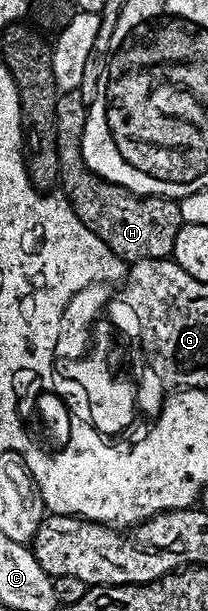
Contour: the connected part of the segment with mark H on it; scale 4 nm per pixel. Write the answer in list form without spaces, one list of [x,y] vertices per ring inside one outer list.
[[[64,91],[57,101],[57,161],[59,162],[59,183],[62,194],[73,205],[77,217],[118,259],[133,264],[139,259],[165,259],[171,255],[173,245],[177,241],[177,233],[183,228],[183,218],[178,202],[173,199],[163,199],[159,195],[134,195],[124,187],[105,181],[99,175],[94,175],[83,160],[83,134],[87,120],[87,106],[81,101],[78,91]]]

